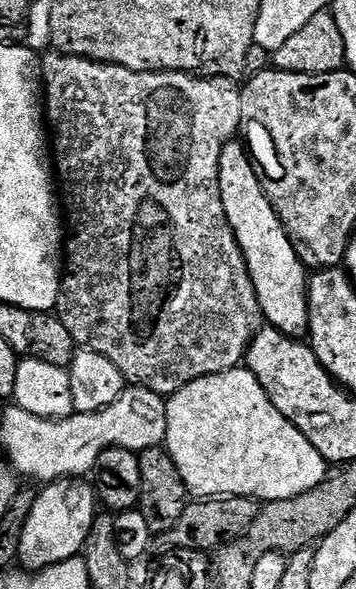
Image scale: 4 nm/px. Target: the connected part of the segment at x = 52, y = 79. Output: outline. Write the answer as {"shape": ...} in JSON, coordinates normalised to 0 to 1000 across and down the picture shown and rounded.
{"shape":[[[154,85],[138,87],[118,102],[118,170],[152,233],[152,292],[174,321],[174,353],[185,362],[185,441],[202,447],[194,455],[188,450],[188,467],[169,477],[154,535],[169,538],[185,560],[197,560],[228,593],[309,608],[362,654],[419,659],[463,676],[556,642],[677,623],[697,586],[736,555],[725,499],[697,463],[691,438],[635,370],[612,302],[624,255],[677,222],[677,151],[652,143],[660,141],[640,132],[576,132],[525,122],[379,122],[329,109],[281,109],[272,102],[185,95]]]}

